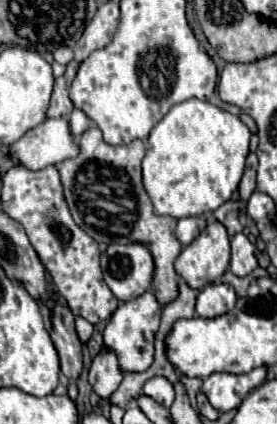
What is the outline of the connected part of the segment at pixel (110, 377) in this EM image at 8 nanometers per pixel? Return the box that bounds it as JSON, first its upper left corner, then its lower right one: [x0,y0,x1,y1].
[89,349,123,399]

